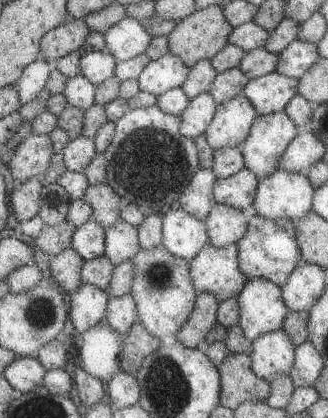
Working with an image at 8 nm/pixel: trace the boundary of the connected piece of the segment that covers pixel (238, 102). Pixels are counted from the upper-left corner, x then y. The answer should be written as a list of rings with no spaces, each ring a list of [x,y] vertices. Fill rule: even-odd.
[[[241,93],[236,94],[217,106],[203,133],[207,146],[212,150],[237,146],[246,138],[256,118],[257,115],[250,102]]]

